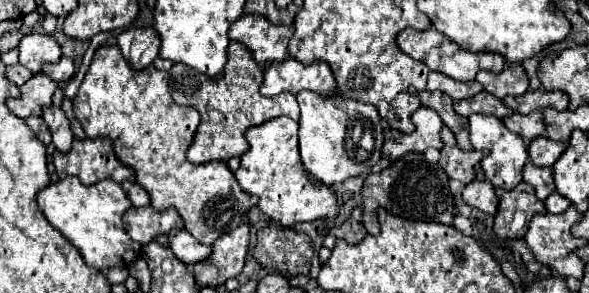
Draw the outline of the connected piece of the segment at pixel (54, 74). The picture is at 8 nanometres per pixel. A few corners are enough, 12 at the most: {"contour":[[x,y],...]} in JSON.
{"contour":[[69,57],[45,63],[41,71],[63,83],[73,77],[75,67]]}

